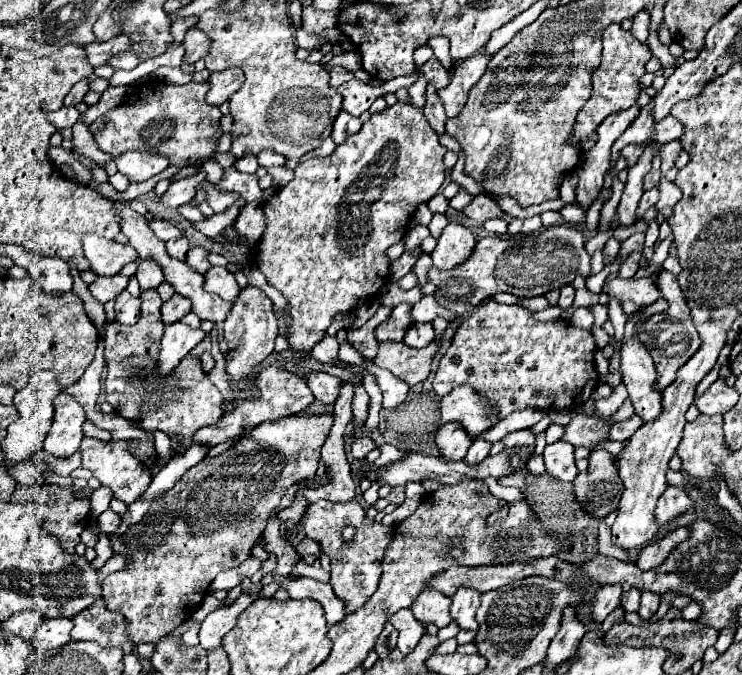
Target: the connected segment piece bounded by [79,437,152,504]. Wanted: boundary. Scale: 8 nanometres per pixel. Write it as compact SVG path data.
M84 437L79 451L82 468L88 468L94 474L94 478L100 480L102 486L108 486L114 492L116 500L132 504L146 492L146 488L152 482L152 476L150 476L150 472L146 472L142 460L136 458L134 454L130 454L126 440L104 443L95 438Z

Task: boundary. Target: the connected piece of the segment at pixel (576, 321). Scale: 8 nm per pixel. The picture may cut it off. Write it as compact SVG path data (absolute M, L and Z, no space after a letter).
M578 308L572 318L570 318L572 326L580 326L580 328L592 328L594 324L594 316L592 316L592 310L590 308Z

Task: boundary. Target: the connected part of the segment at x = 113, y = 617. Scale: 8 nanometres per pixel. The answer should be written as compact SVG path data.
M102 598L84 612L76 614L72 620L72 640L92 640L102 648L122 648L124 652L132 652L134 648L126 640L124 618L118 612L108 610Z

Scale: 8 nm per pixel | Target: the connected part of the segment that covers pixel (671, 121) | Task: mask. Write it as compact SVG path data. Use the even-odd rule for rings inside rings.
M668 116L664 122L658 122L654 128L656 128L656 142L658 144L666 144L666 142L676 140L684 134L684 124L676 122L674 116Z

